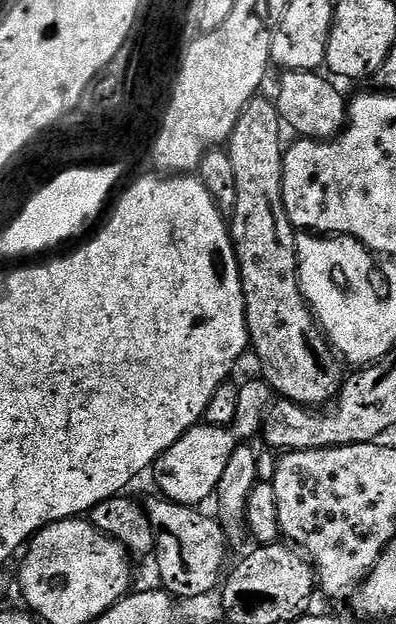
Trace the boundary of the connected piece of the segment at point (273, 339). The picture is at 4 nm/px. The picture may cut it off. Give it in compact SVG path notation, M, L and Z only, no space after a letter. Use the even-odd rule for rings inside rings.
M256 97L241 113L231 138L225 144L227 155L233 161L237 180L237 205L229 219L231 241L235 244L235 256L239 262L239 276L247 306L247 328L251 334L250 350L259 358L262 378L267 380L272 392L279 399L300 403L303 407L324 408L339 394L345 382L344 364L323 334L322 327L311 314L311 307L301 293L299 284L299 254L297 253L297 229L289 221L289 213L283 200L283 153L285 142L279 132L281 120L274 102Z

